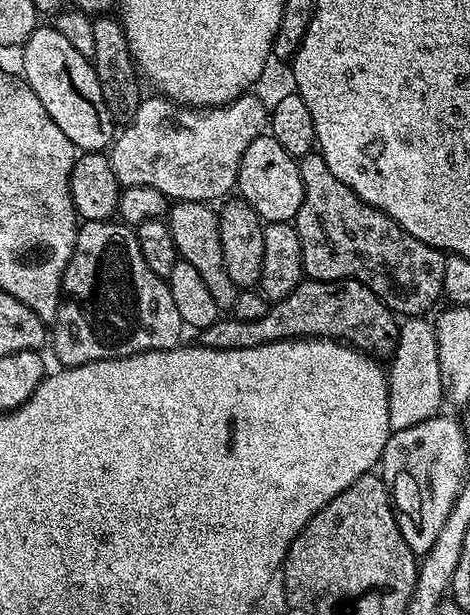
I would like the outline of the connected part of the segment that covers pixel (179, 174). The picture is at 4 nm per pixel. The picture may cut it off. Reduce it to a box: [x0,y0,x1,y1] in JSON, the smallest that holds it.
[109,93,269,203]

